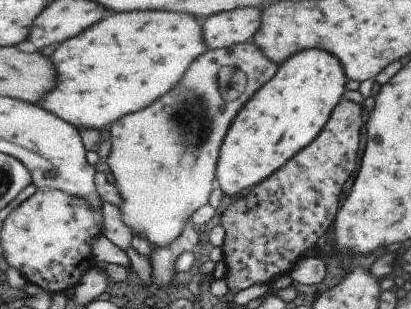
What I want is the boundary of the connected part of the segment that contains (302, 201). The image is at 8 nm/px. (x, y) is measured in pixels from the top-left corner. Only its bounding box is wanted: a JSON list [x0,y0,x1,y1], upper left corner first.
[217,99,362,293]

